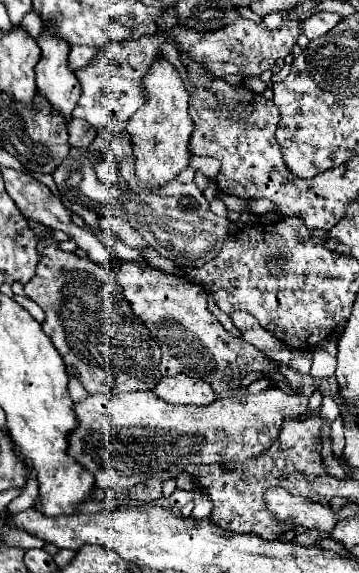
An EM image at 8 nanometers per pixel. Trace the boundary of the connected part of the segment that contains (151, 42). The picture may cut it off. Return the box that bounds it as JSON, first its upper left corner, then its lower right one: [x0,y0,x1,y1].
[72,33,168,133]

